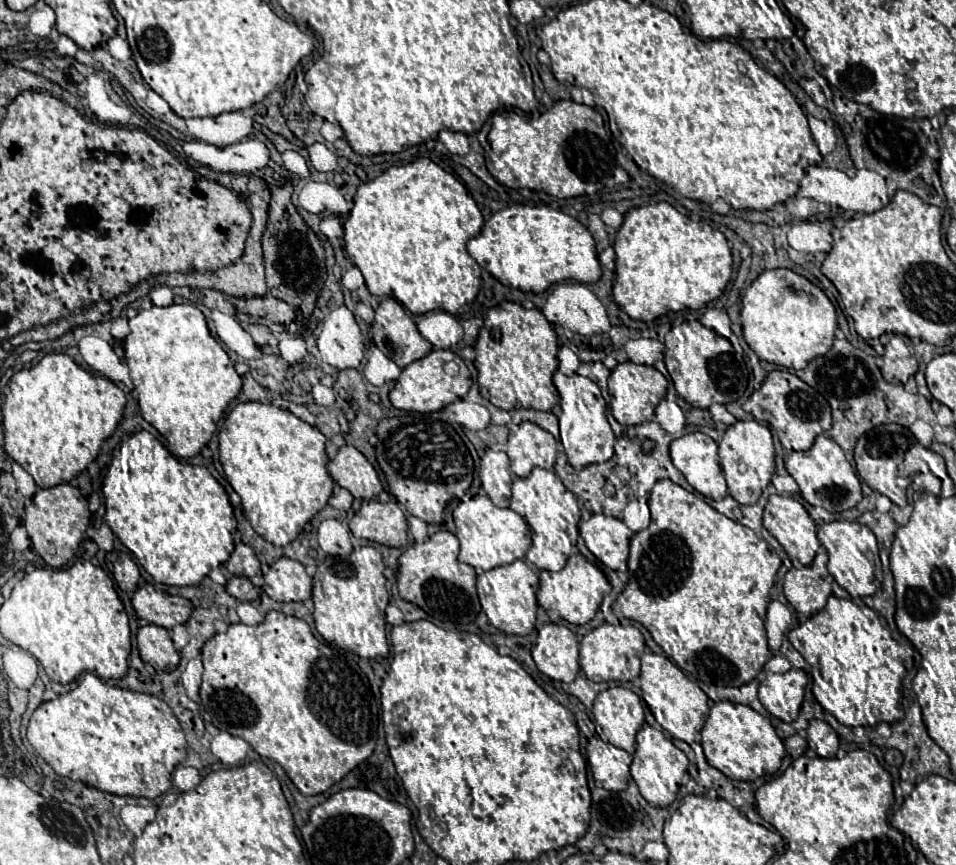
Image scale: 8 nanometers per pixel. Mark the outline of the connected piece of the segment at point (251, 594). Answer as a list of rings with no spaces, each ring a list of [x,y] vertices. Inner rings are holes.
[[[232,576],[226,584],[226,590],[240,602],[252,602],[258,598],[258,588],[252,586],[252,582],[244,576]]]

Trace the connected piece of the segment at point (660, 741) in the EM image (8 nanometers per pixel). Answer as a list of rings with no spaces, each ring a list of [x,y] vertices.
[[[644,724],[638,734],[636,734],[636,752],[634,760],[630,764],[630,774],[634,782],[638,784],[640,794],[646,798],[648,804],[656,808],[666,808],[676,800],[682,776],[686,774],[688,768],[688,758],[682,750],[678,750],[660,730],[654,730],[652,726]]]

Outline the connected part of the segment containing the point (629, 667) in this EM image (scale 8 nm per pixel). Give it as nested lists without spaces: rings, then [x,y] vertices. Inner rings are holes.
[[[604,622],[602,626],[588,632],[580,642],[580,668],[588,680],[596,682],[630,682],[640,674],[640,656],[646,644],[642,632],[636,626],[612,626]]]

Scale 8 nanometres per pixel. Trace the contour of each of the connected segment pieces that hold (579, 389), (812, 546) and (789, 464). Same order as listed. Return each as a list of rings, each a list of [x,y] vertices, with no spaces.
[[[562,372],[554,374],[554,386],[560,394],[560,406],[562,406],[562,416],[560,416],[560,438],[568,456],[568,462],[574,468],[584,468],[588,464],[596,462],[608,462],[614,454],[614,432],[606,420],[606,402],[602,398],[602,392],[596,382],[590,378],[572,374],[566,376]]]
[[[780,494],[770,496],[764,508],[764,528],[792,560],[798,560],[802,566],[812,564],[820,542],[814,520],[798,500]]]
[[[820,434],[810,450],[790,452],[786,456],[786,470],[800,486],[800,494],[808,504],[822,506],[832,514],[840,514],[844,510],[850,510],[862,500],[862,488],[860,488],[858,476],[854,474],[842,448],[826,434]]]

